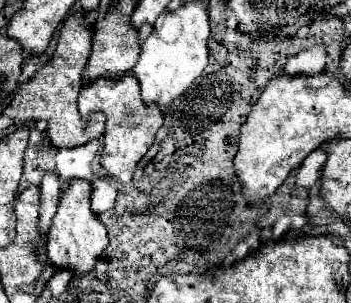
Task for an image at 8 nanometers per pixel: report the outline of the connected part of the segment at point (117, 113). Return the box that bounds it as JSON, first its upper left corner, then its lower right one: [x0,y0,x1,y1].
[79,73,163,183]

